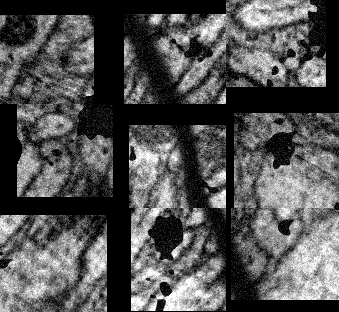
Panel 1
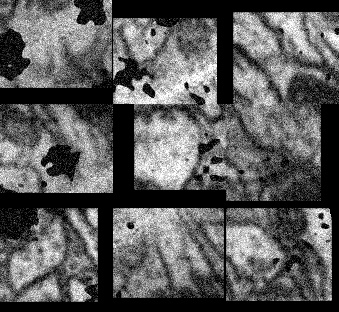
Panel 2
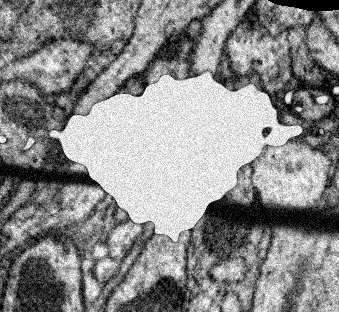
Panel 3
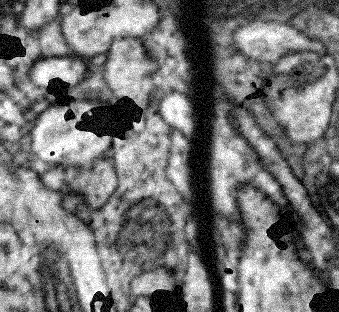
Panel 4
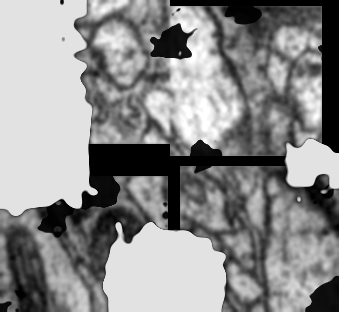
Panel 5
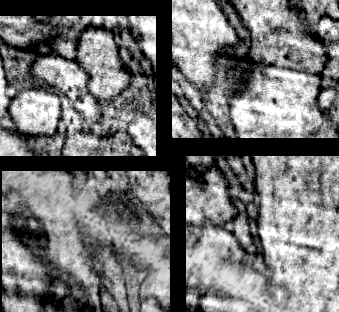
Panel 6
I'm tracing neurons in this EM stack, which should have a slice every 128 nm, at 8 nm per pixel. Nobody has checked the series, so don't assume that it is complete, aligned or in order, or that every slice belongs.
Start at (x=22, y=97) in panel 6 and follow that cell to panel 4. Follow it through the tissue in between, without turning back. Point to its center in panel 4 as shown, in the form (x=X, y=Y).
(x=73, y=134)

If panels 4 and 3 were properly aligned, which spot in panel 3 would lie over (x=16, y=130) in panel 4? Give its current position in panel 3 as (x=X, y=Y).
(x=334, y=158)

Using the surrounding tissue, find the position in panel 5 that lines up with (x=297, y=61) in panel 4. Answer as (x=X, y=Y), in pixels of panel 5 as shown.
(x=301, y=66)

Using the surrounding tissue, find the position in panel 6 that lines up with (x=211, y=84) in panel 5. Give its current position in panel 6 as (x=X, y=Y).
(x=220, y=53)

